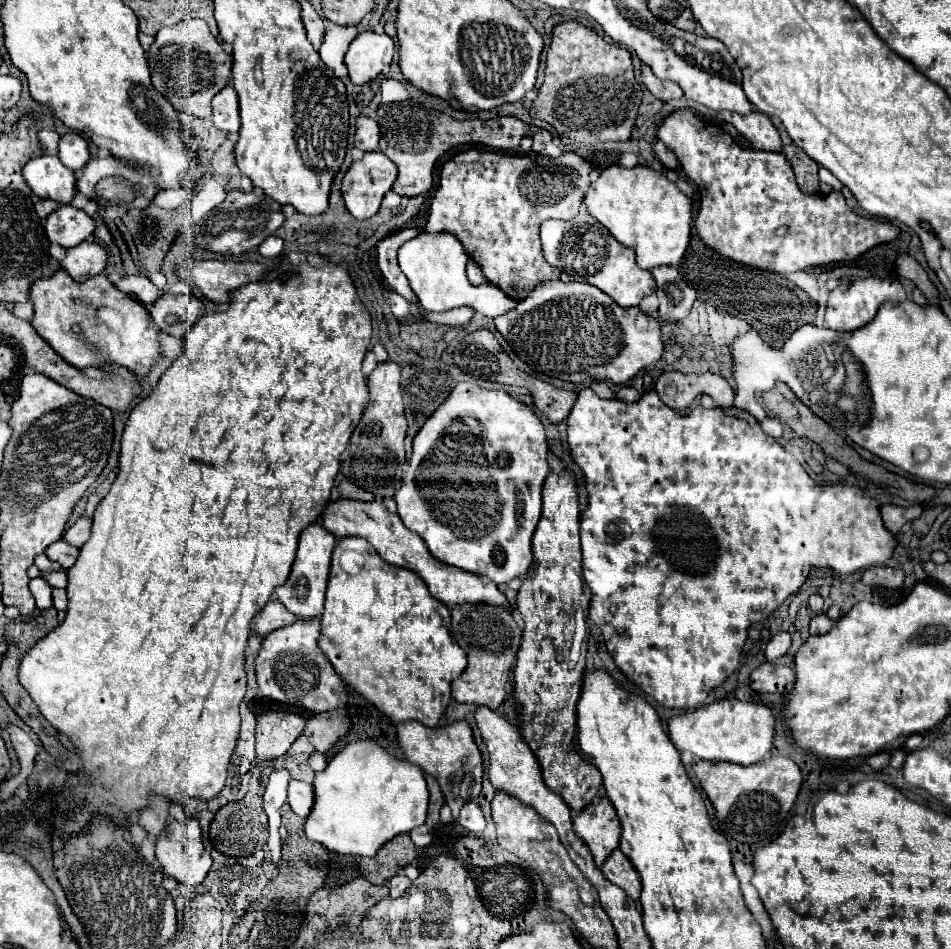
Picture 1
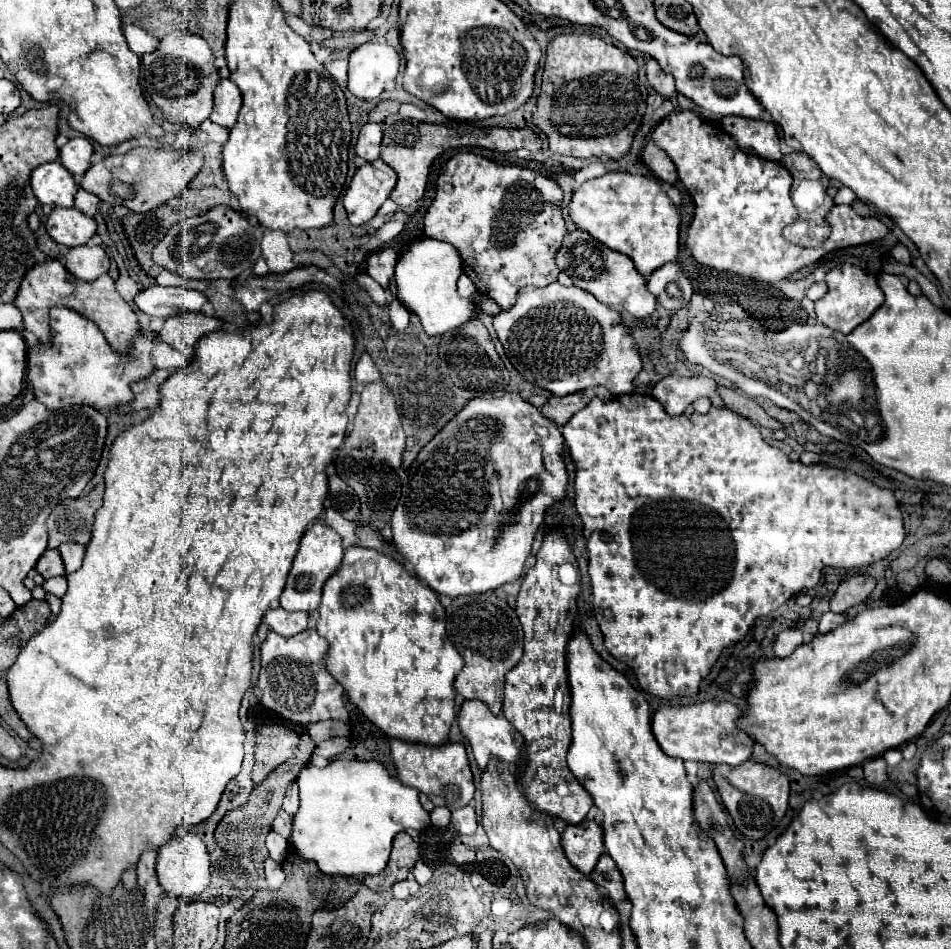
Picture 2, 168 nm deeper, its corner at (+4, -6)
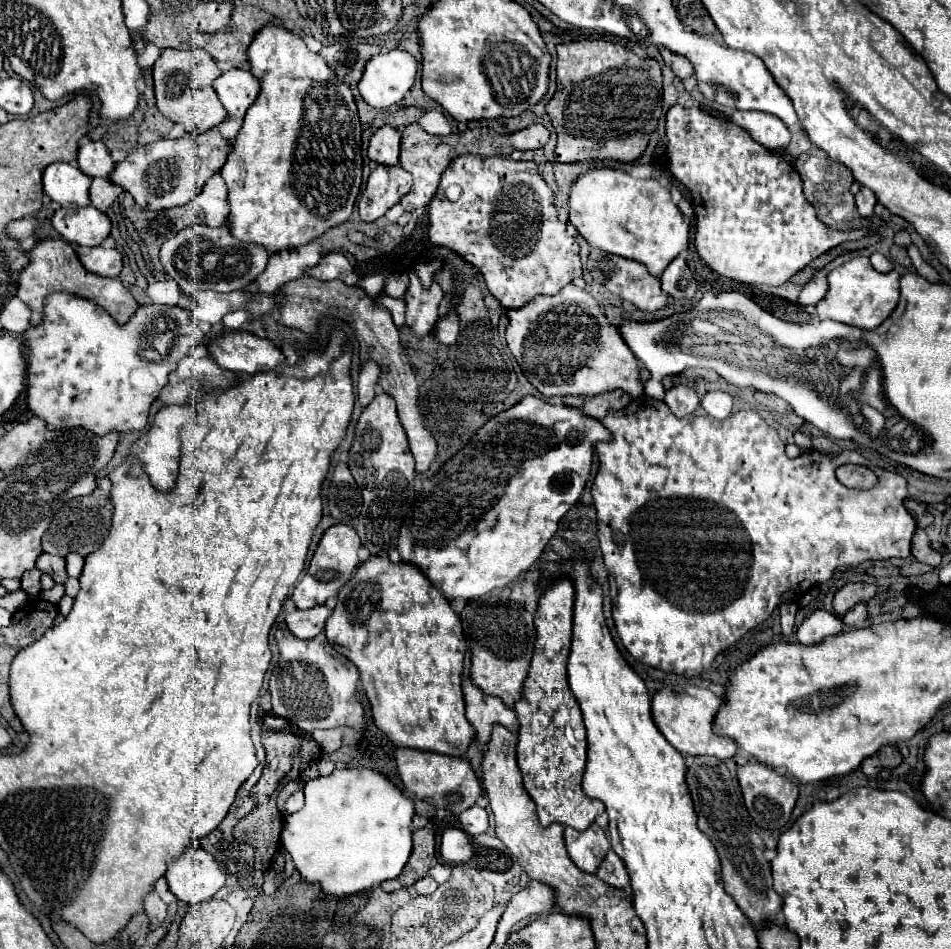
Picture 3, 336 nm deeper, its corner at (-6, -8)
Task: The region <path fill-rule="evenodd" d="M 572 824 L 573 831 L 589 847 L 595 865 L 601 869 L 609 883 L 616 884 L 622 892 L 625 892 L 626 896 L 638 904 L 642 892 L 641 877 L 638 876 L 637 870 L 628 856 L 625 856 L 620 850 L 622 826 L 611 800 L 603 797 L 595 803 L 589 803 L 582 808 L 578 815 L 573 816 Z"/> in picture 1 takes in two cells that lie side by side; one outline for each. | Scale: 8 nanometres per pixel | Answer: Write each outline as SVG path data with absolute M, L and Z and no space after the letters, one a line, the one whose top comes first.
M603 797L595 803L589 803L585 808L582 808L578 815L573 816L572 824L573 831L589 847L597 868L601 869L605 860L611 856L611 853L620 849L622 826L615 807L613 807L609 798Z
M620 849L613 851L605 860L601 872L609 883L616 884L626 896L638 904L642 892L641 877L631 860Z

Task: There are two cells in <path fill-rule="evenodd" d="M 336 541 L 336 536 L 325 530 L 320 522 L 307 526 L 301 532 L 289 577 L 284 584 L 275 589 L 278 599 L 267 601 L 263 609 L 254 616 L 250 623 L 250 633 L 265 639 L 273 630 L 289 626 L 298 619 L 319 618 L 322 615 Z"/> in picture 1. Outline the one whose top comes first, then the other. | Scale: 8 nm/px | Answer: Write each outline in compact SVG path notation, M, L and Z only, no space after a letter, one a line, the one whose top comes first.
M320 522L307 526L301 532L289 577L284 584L275 589L275 594L283 607L292 612L297 619L319 618L322 615L336 541L336 536L325 530Z
M269 600L263 609L251 620L250 633L257 634L265 639L267 634L289 626L298 619L292 612L286 610L281 601Z

